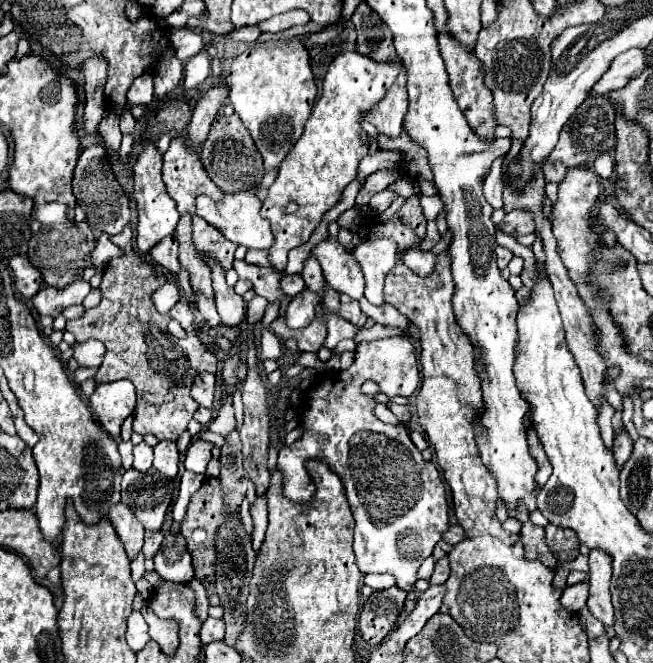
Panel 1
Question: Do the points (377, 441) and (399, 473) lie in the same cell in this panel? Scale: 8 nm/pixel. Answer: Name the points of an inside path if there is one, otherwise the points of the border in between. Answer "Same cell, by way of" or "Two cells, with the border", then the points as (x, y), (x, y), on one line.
Same cell, by way of (385, 457)

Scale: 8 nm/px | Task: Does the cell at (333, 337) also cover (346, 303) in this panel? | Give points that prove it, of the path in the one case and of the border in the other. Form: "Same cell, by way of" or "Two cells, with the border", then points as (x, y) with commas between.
Two cells, with the border (334, 314), (335, 316), (341, 318), (341, 320), (349, 321), (349, 324), (352, 324), (353, 326), (359, 328)

